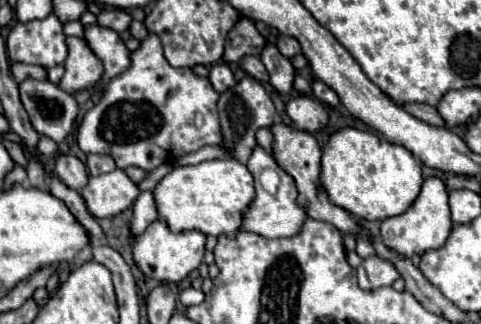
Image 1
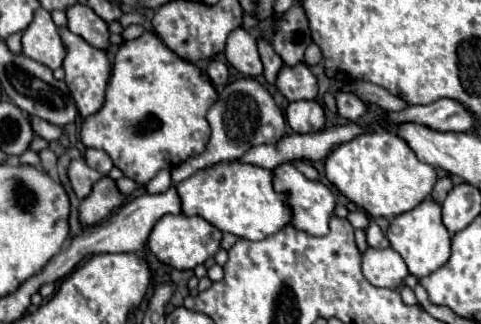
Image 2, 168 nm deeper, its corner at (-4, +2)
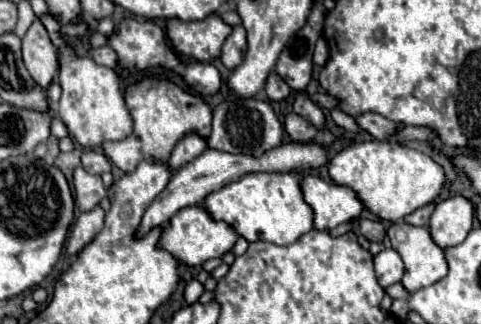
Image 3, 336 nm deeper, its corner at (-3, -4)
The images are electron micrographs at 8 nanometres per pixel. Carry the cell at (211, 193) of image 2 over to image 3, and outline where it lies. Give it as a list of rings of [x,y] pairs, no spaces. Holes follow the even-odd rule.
[[[250,173],[242,179],[214,191],[202,203],[214,221],[224,221],[248,243],[270,241],[276,245],[294,243],[312,229],[312,209],[300,191],[298,173]]]

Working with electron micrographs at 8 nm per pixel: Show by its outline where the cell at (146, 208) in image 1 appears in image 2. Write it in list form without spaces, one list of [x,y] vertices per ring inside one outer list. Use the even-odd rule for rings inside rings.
[[[161,169],[149,183],[147,193],[163,193],[171,187],[171,169]]]

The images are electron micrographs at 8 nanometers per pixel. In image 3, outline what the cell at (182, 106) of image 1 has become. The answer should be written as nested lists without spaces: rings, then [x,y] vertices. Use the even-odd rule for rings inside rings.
[[[148,75],[128,85],[124,101],[134,121],[132,133],[122,141],[102,143],[104,155],[124,173],[134,171],[134,167],[138,167],[140,161],[166,163],[176,143],[188,133],[196,133],[198,137],[204,139],[210,135],[210,121],[212,121],[210,105],[200,95],[180,89],[176,83],[172,83],[162,75]]]

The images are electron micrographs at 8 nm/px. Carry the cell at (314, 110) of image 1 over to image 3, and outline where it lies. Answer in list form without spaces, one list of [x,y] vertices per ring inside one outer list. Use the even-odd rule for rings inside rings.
[[[288,113],[288,115],[286,115],[286,119],[284,119],[284,129],[286,129],[286,133],[292,137],[292,141],[298,141],[298,143],[308,143],[308,141],[312,141],[312,139],[316,137],[316,133],[318,133],[318,129],[316,129],[310,121],[302,119],[302,117],[296,115],[296,113]]]

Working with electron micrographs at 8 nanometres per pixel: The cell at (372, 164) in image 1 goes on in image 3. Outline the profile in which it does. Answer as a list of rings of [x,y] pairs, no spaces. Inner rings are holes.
[[[364,141],[344,147],[330,163],[330,177],[334,183],[354,187],[358,199],[378,219],[398,221],[418,207],[434,201],[444,185],[444,171],[428,155],[402,145],[398,141]]]

